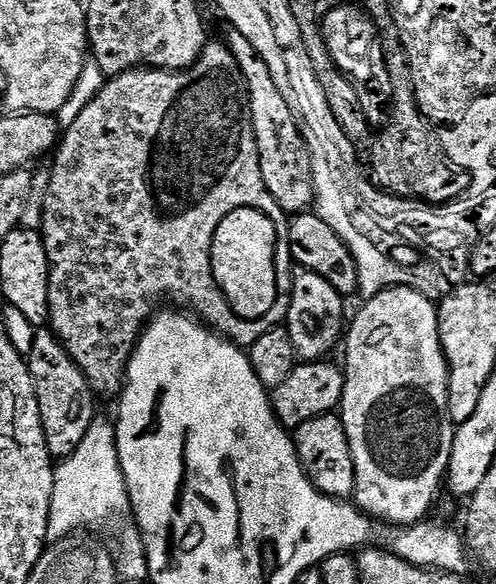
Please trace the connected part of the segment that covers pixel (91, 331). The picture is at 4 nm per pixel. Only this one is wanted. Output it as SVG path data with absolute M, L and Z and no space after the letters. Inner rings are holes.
M209 43L205 45L202 55L192 64L191 69L167 69L139 68L131 69L129 73L119 73L116 77L105 80L104 89L94 95L94 99L86 106L86 111L70 123L70 127L63 130L62 140L55 150L52 161L52 174L48 177L48 190L44 193L44 214L40 217L39 232L44 238L46 255L50 263L50 299L48 300L48 320L50 328L56 334L57 339L66 347L70 359L86 375L93 394L101 398L115 398L123 390L126 384L128 361L136 349L136 343L144 331L145 324L152 320L157 312L159 301L173 301L173 306L195 315L203 324L207 325L214 333L228 338L234 345L247 347L258 343L266 331L270 331L275 325L284 325L288 320L288 308L290 307L290 291L292 290L292 274L294 262L290 251L290 231L286 214L278 203L274 203L274 195L266 191L266 183L262 179L262 167L258 159L258 147L252 130L252 120L248 114L248 88L244 86L244 76L240 74L238 63L234 55L228 50L227 44ZM239 208L254 208L265 213L276 222L278 260L276 263L277 277L277 302L266 315L260 319L240 318L231 309L227 301L227 295L220 290L219 283L215 281L211 267L211 243L214 239L218 225L222 223L232 211Z

